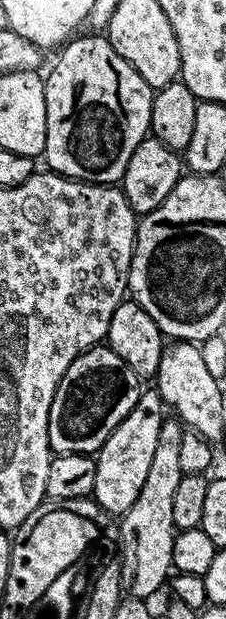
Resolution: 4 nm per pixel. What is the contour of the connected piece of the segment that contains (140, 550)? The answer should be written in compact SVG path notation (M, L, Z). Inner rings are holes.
M163 418L156 454L152 456L148 477L144 477L140 497L132 501L132 509L128 509L118 523L116 562L120 565L123 588L135 599L149 600L150 595L156 594L165 583L167 586L172 575L172 545L176 534L172 521L172 497L183 477L180 469L183 430L183 424L177 418Z

